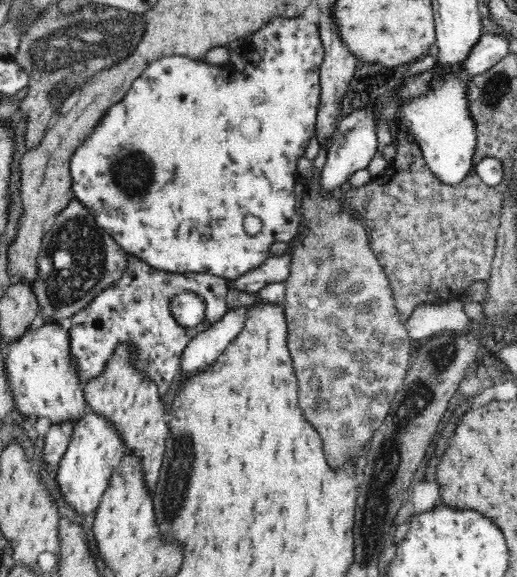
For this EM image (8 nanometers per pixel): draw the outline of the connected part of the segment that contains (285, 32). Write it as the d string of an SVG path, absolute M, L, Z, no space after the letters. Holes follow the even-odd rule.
M278 17L271 19L269 24L265 24L261 30L257 30L255 34L249 34L246 40L246 49L242 53L243 58L246 59L246 67L244 71L237 72L230 64L225 65L211 65L202 60L191 60L186 56L171 55L160 58L150 65L132 82L131 88L127 91L127 94L123 97L123 100L116 102L113 106L110 106L105 114L99 119L99 122L95 125L95 128L88 134L88 137L81 146L73 153L73 157L70 160L69 170L72 180L72 191L74 197L95 217L97 224L105 229L117 244L122 248L126 254L132 254L140 258L141 261L146 262L149 266L152 266L155 270L164 270L164 272L173 272L177 274L186 274L191 272L212 274L213 276L219 276L229 281L236 281L237 278L243 276L246 272L259 268L267 258L269 258L270 248L275 242L289 243L298 232L298 226L300 225L299 216L295 212L295 181L299 178L297 173L297 161L304 156L309 139L316 133L316 116L318 115L318 108L320 106L320 66L324 57L324 46L320 37L320 28L317 23L311 23L305 20L305 18L283 18ZM247 216L257 216L262 222L262 229L258 234L249 235L243 227L243 220Z

